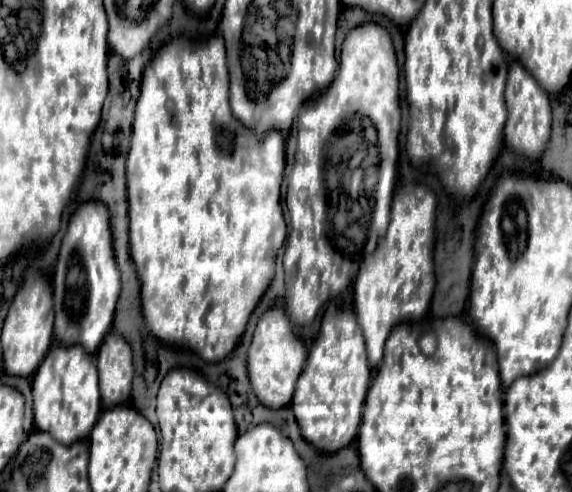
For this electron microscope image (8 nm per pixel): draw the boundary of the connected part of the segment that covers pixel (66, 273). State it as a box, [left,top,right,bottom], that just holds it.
[54,201,120,353]

